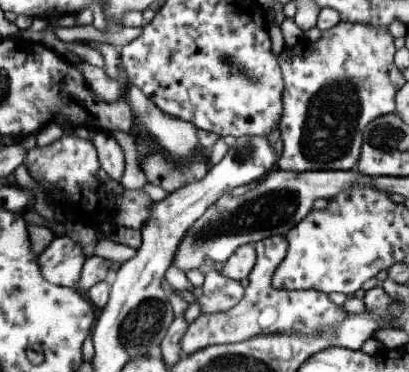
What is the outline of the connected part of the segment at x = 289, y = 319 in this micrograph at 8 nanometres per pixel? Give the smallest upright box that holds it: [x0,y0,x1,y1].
[181,236,346,355]

